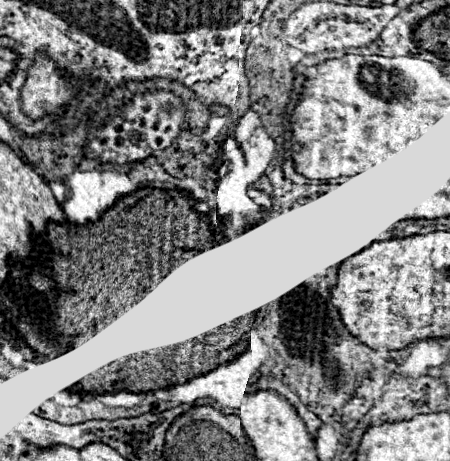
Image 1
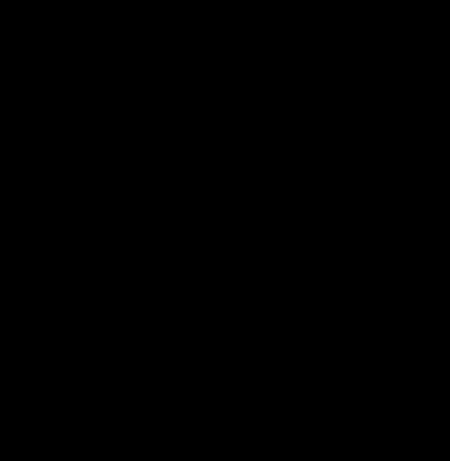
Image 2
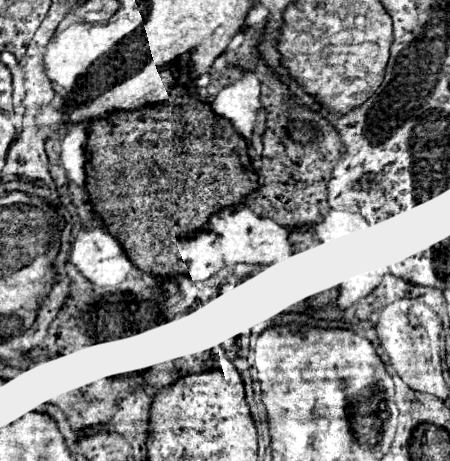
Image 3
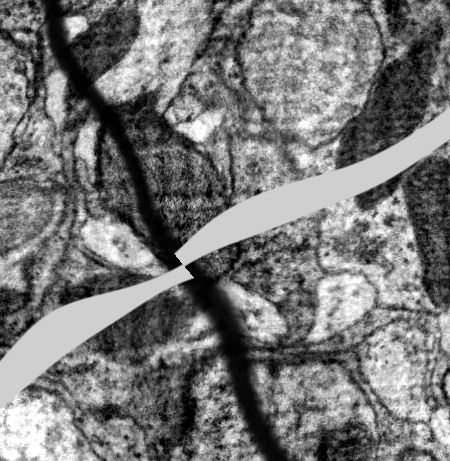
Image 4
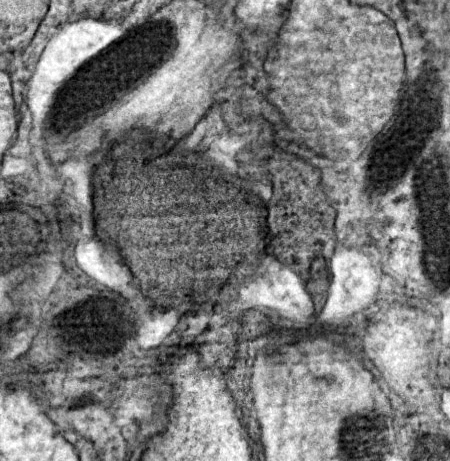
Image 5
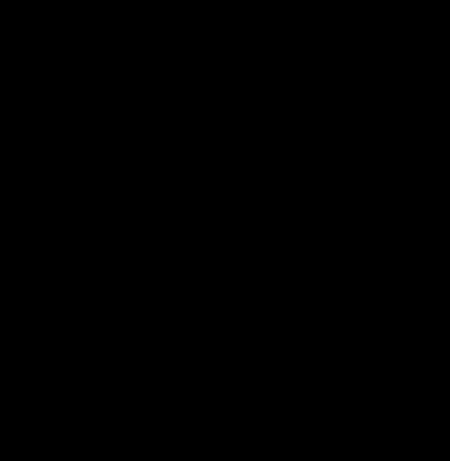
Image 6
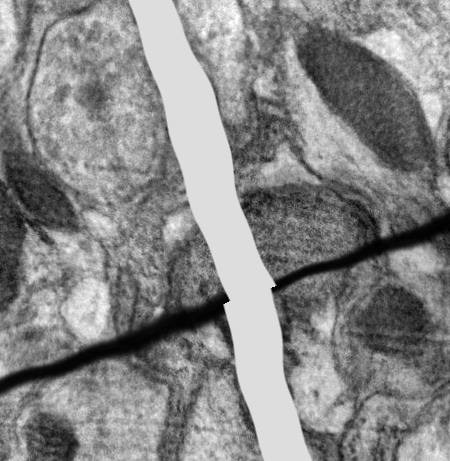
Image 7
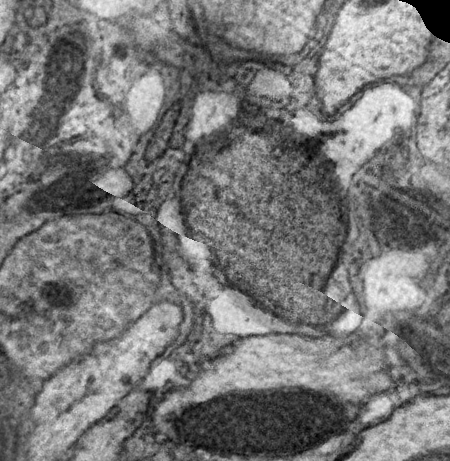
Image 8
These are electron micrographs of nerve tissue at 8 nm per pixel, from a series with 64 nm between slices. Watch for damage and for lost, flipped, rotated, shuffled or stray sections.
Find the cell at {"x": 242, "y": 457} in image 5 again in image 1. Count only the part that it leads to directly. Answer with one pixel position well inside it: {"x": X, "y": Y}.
{"x": 424, "y": 288}

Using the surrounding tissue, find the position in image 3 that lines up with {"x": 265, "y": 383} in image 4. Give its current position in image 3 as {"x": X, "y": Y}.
{"x": 290, "y": 356}

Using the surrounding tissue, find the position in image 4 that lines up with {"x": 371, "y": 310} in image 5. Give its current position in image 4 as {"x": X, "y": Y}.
{"x": 363, "y": 334}

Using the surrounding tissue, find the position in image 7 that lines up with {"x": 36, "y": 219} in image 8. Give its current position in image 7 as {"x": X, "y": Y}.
{"x": 26, "y": 152}

